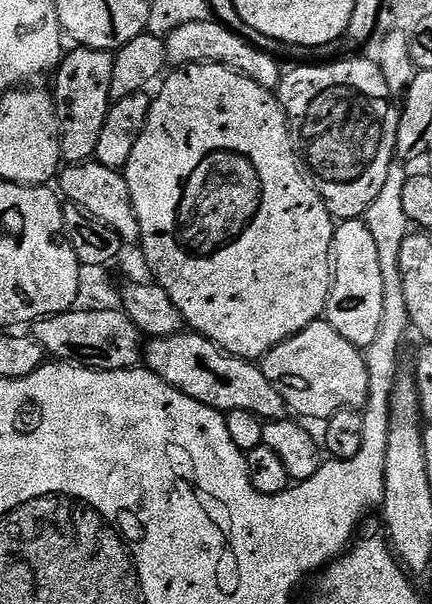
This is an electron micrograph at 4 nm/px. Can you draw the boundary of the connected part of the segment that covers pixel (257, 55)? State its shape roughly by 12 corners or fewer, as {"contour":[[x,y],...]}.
{"contour":[[217,20],[166,36],[176,68],[216,62],[275,92],[282,66]]}

